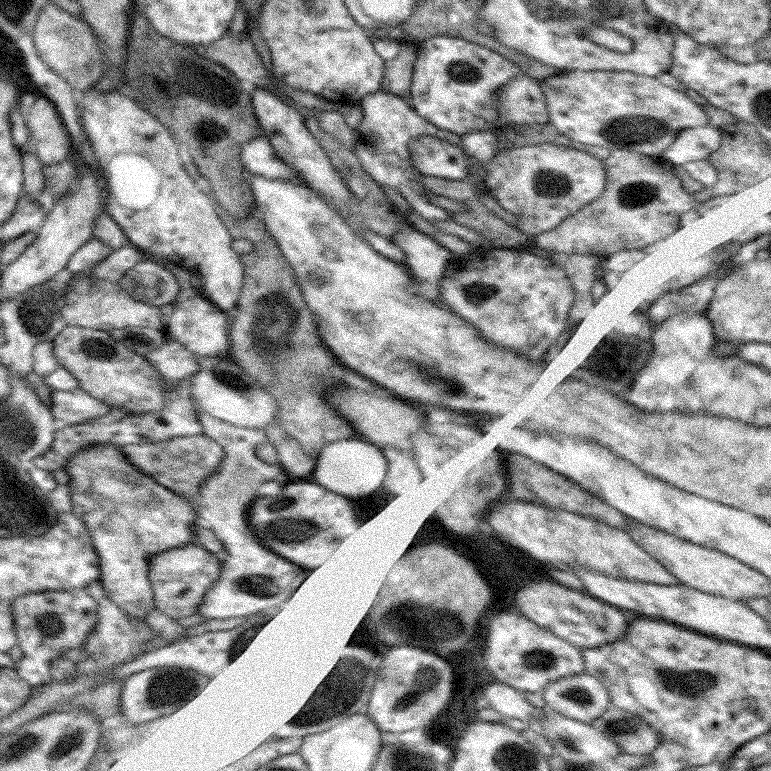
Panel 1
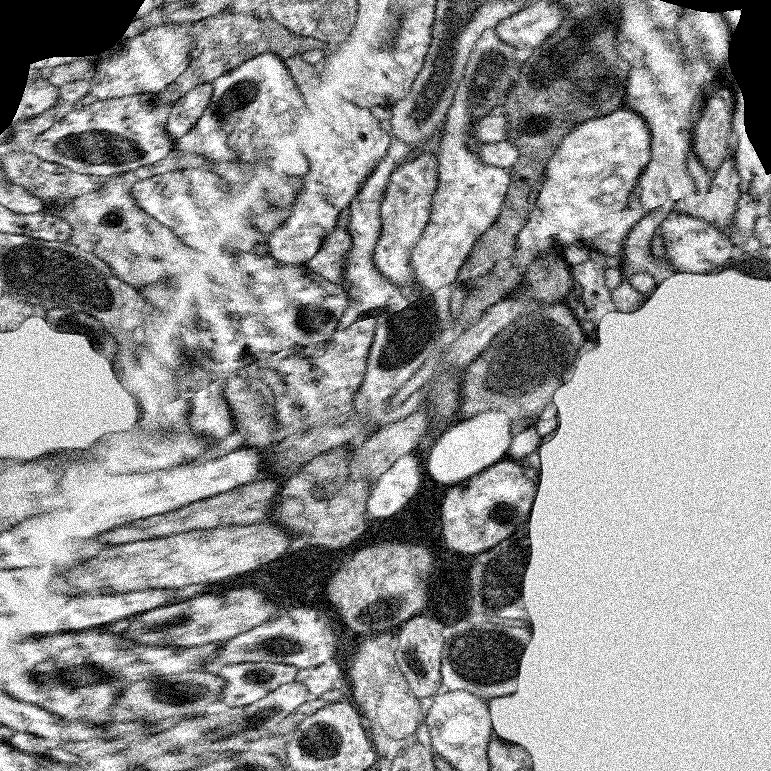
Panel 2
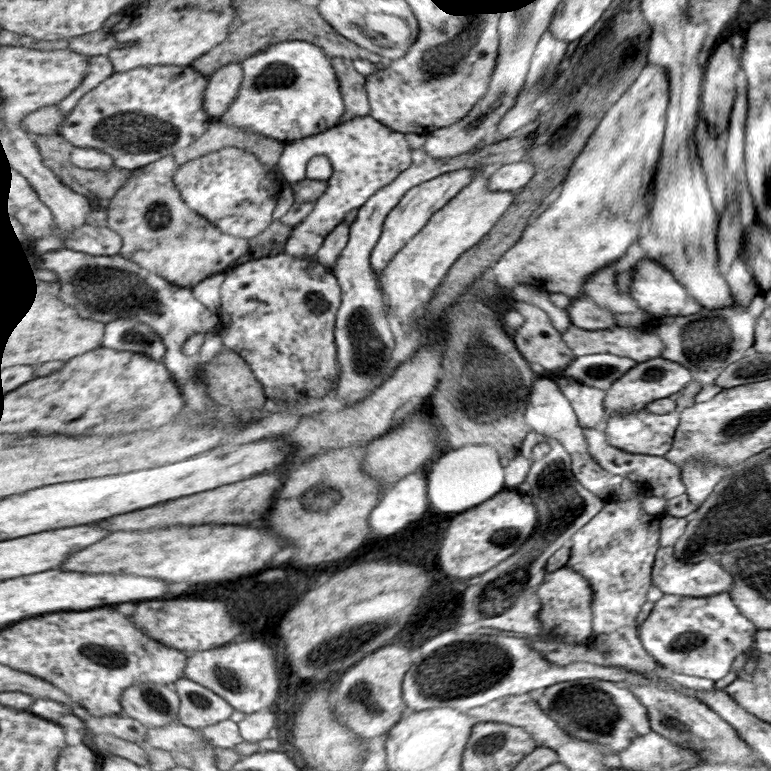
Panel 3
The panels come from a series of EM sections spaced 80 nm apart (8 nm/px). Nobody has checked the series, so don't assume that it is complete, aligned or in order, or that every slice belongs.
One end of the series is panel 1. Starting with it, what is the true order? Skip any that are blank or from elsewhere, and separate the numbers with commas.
1, 3, 2

